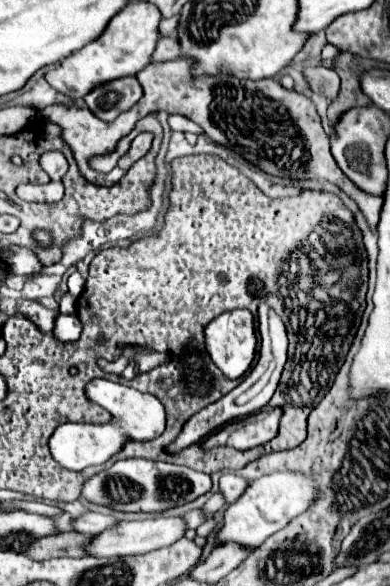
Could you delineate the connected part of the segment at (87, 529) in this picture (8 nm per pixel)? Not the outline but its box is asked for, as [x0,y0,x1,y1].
[72,513,114,535]

